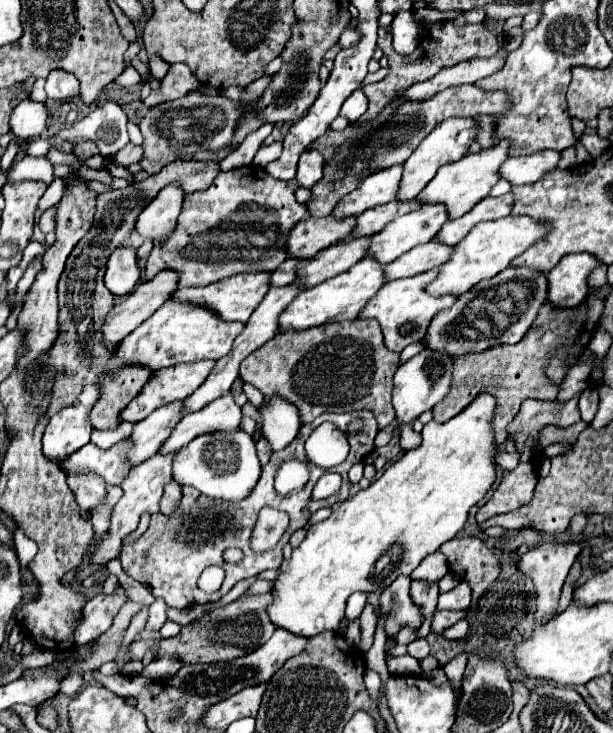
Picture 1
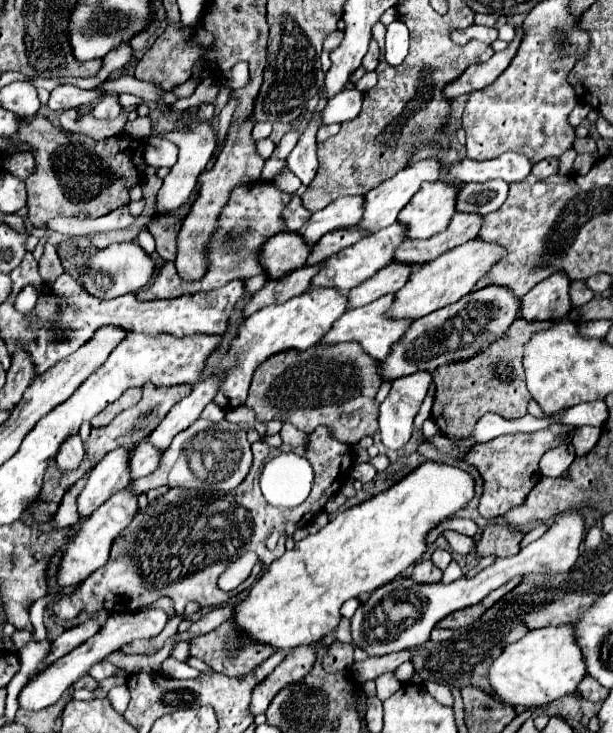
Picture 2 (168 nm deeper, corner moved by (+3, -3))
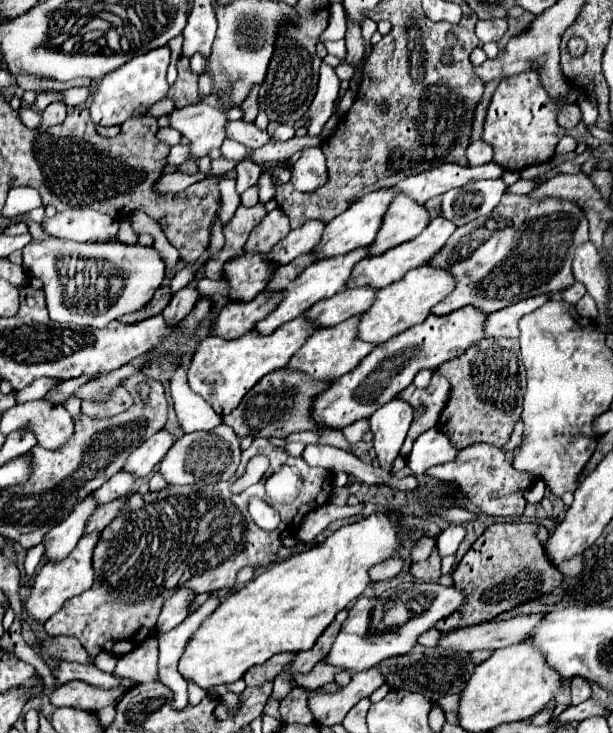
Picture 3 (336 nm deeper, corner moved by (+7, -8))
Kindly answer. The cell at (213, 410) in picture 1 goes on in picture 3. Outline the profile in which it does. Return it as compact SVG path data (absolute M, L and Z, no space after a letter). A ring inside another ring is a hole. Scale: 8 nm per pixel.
M121 469L117 475L113 475L111 479L107 479L103 483L103 487L99 487L95 491L95 497L97 497L97 503L103 505L103 503L109 503L121 495L127 495L133 485L135 485L137 479L133 479L133 475L129 475L125 469Z

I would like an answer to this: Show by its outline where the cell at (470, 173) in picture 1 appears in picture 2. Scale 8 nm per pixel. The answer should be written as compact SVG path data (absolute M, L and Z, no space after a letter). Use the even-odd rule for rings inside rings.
M425 182L397 216L397 222L407 226L405 238L423 240L439 230L445 230L449 218L455 214L453 198L457 196L457 190L459 188L453 184Z

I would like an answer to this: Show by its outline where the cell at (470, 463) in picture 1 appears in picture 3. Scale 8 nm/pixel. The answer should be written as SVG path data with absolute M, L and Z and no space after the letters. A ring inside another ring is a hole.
M375 511L357 523L339 527L323 543L267 567L203 621L187 643L179 673L209 689L241 679L249 667L265 663L275 653L311 649L337 611L345 609L371 583L369 569L391 559L401 547L401 529L401 521Z

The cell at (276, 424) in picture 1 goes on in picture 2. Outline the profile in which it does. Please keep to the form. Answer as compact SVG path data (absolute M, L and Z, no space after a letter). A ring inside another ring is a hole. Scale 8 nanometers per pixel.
M283 424L283 430L281 430L281 438L283 438L283 444L287 446L305 446L307 444L307 434L297 430L295 426L289 426L289 424Z

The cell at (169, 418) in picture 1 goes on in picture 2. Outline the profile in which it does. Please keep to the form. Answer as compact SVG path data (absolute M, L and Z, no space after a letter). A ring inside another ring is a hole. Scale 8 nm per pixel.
M113 450L91 472L83 492L77 498L79 522L87 520L107 498L117 494L129 484L129 454L125 450Z

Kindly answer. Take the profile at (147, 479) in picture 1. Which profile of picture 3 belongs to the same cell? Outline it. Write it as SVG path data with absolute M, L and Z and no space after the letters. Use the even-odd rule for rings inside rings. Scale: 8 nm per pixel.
M93 531L93 535L83 535L77 543L77 547L65 557L61 559L61 563L45 563L41 567L41 571L37 573L35 577L35 583L33 583L33 591L31 595L27 597L27 603L25 603L25 609L27 613L35 619L35 621L41 621L45 623L53 613L57 613L63 603L69 599L69 597L75 597L79 593L83 593L85 589L89 589L95 581L95 575L93 575L93 551L95 551L95 545L99 541L99 531Z

